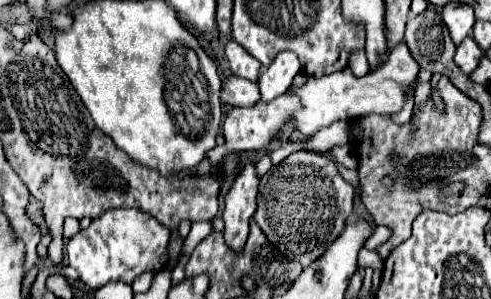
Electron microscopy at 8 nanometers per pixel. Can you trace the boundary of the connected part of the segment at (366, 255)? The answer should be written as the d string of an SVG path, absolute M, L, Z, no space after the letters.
M363 249L361 255L359 255L359 265L361 267L371 267L375 271L381 271L383 269L383 259L377 251L371 251L371 249Z

